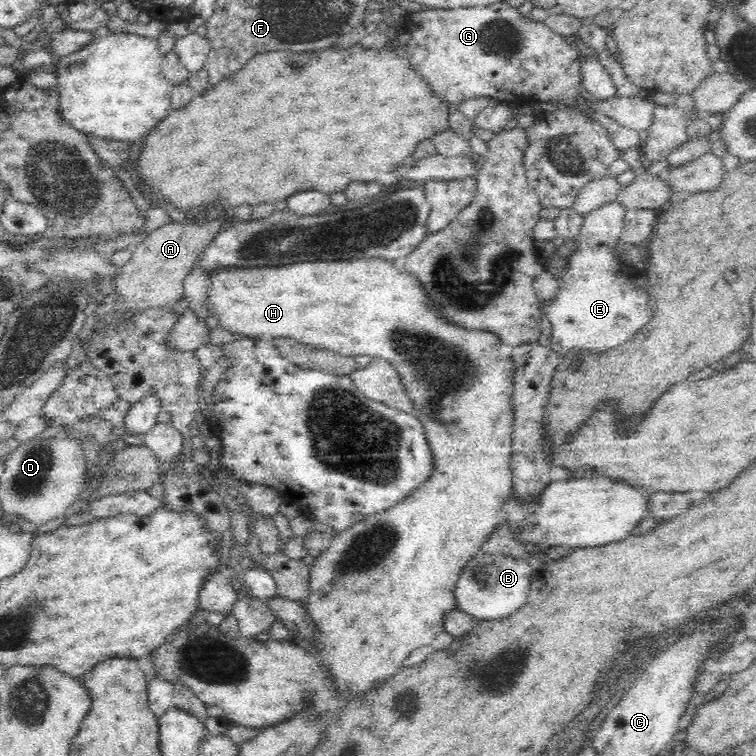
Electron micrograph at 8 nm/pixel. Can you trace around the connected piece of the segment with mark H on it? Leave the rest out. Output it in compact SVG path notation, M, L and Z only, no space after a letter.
M362 257L351 259L319 260L298 262L294 266L278 266L263 268L216 270L212 272L208 284L208 300L206 305L209 313L218 317L219 325L230 331L230 333L243 334L248 337L260 336L273 339L275 337L290 337L297 341L308 343L314 348L322 350L332 350L346 357L378 356L384 361L390 362L391 366L398 371L402 384L412 401L412 412L424 428L425 440L427 440L429 452L431 452L432 468L426 482L420 483L412 489L404 498L398 499L392 506L381 511L374 511L360 522L349 526L346 530L334 535L326 550L321 555L315 557L311 564L312 571L310 577L310 591L312 596L304 602L304 607L312 613L314 623L318 625L320 634L316 638L314 648L316 656L328 665L334 681L338 683L336 687L342 687L344 691L350 691L350 700L359 697L362 693L376 687L376 682L388 678L388 674L394 674L402 667L410 653L421 646L431 645L433 639L444 632L444 618L448 612L457 609L456 606L456 584L465 570L465 566L488 540L500 525L504 523L504 504L510 500L512 494L512 470L510 470L510 458L512 458L512 424L514 424L514 376L516 376L516 362L512 356L504 356L500 352L502 339L498 333L488 330L477 330L477 328L467 328L463 324L457 324L444 316L434 300L430 298L428 290L424 284L412 274L404 270L396 270L398 262L384 257Z

